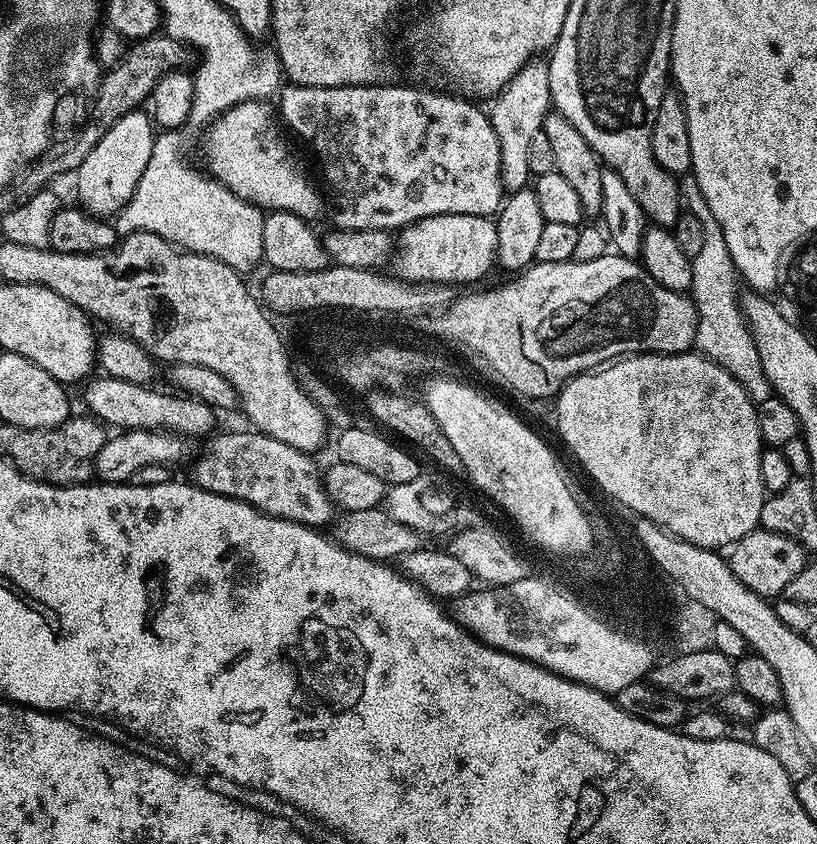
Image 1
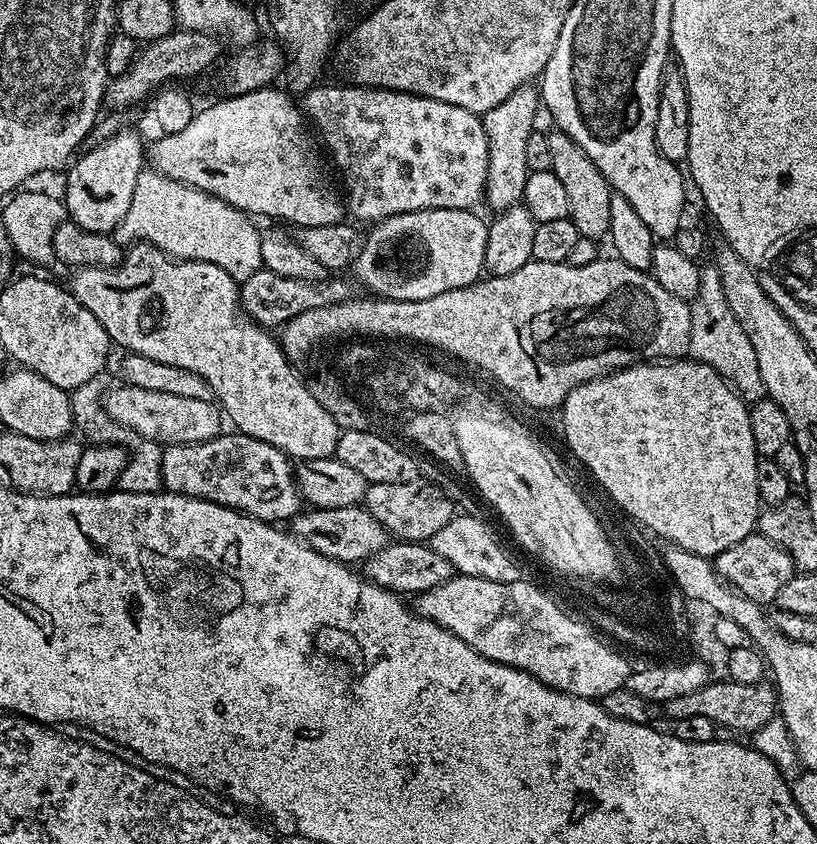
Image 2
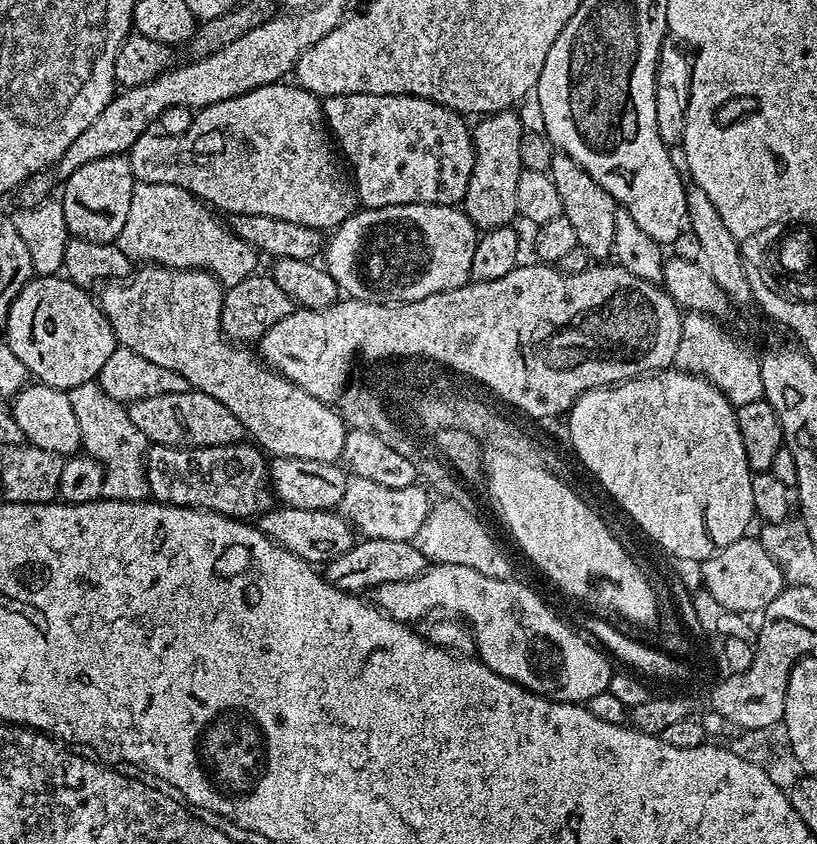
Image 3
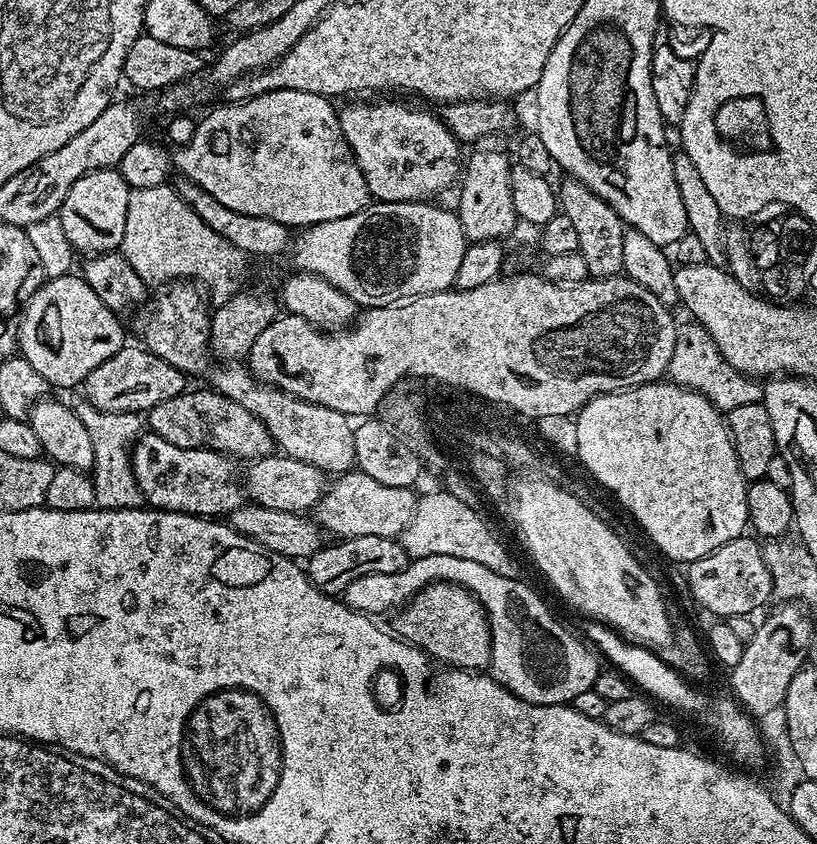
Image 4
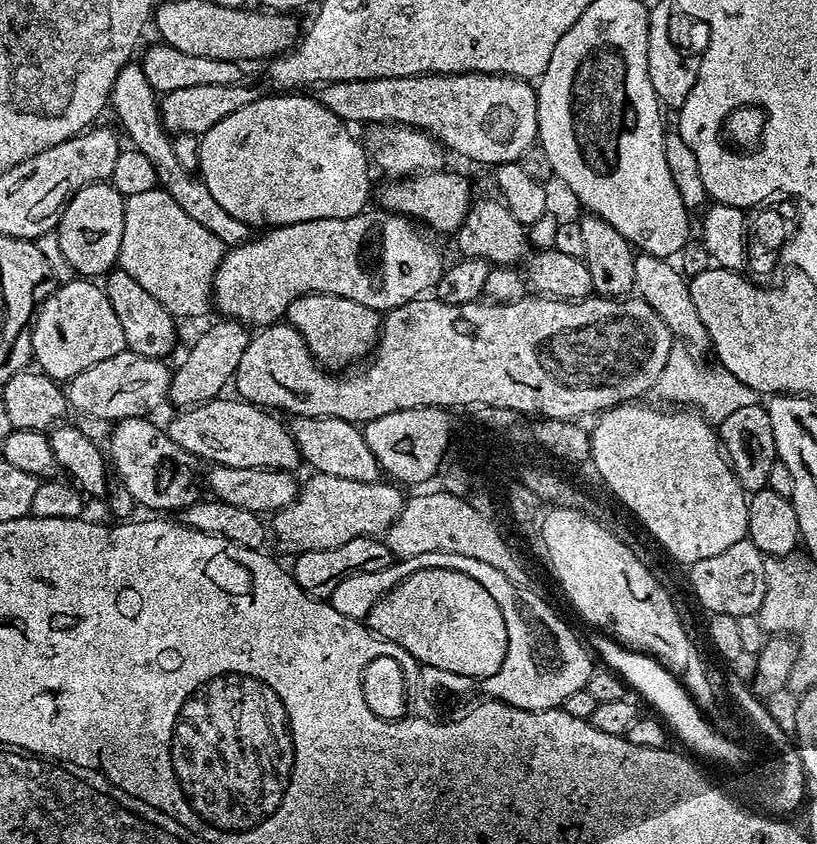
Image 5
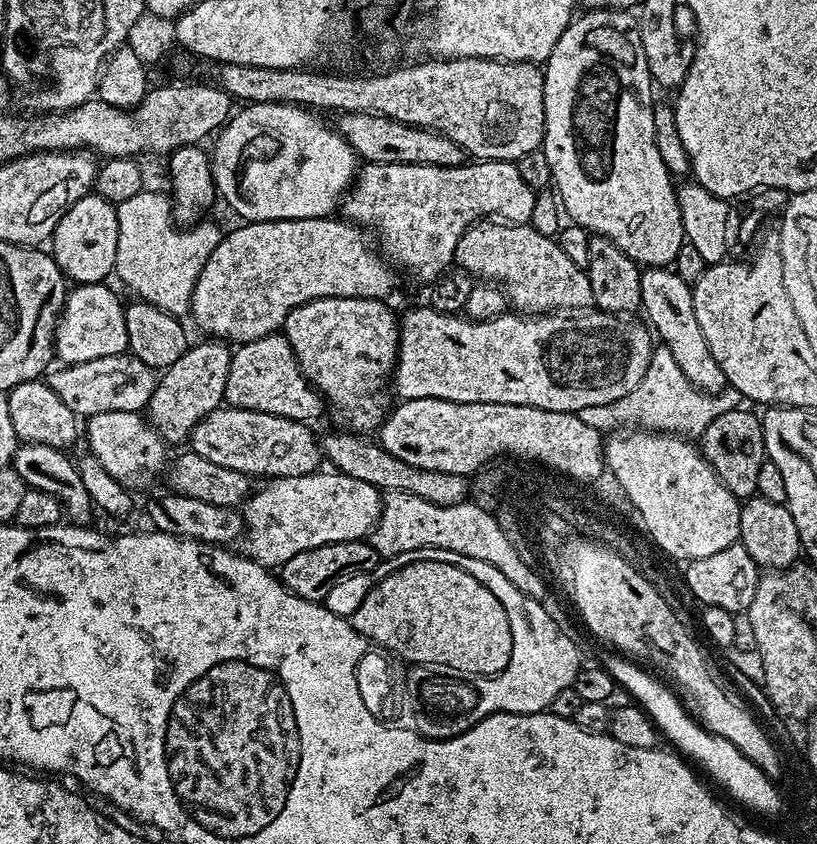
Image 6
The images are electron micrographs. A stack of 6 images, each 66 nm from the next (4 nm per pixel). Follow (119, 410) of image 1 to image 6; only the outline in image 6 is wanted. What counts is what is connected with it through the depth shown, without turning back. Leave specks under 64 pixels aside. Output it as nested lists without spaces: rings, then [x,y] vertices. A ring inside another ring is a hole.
[[[221,406],[194,426],[190,437],[191,451],[209,462],[244,472],[249,478],[264,476],[305,476],[322,464],[322,444],[307,423],[258,410]]]

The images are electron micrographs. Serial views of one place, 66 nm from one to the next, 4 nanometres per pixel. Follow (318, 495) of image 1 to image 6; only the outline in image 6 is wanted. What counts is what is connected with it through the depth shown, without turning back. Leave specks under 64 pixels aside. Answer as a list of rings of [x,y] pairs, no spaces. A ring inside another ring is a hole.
[[[109,410],[106,414],[94,414],[87,417],[88,448],[87,451],[102,467],[106,474],[114,478],[121,486],[129,490],[148,488],[156,479],[161,479],[169,463],[169,445],[156,433],[155,428],[141,413],[130,410]]]

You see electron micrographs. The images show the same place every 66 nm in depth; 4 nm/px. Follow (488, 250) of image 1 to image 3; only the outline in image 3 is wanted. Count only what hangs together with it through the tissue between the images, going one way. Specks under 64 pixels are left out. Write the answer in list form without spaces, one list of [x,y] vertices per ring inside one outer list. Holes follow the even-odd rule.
[[[450,204],[361,207],[327,237],[322,264],[345,297],[405,304],[469,283],[477,239],[472,219]]]

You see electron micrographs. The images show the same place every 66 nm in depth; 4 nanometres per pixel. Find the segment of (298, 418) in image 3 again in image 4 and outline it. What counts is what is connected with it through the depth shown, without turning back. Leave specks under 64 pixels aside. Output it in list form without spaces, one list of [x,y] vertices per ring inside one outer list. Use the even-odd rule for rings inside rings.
[[[173,282],[161,287],[160,292],[147,301],[148,312],[141,311],[140,336],[143,347],[153,352],[158,358],[170,362],[170,366],[177,368],[179,372],[191,374],[191,372],[204,372],[210,361],[210,349],[208,346],[208,321],[210,308],[200,301],[199,287],[188,282]],[[228,362],[216,367],[220,368],[212,372],[211,387],[226,398],[238,402],[238,406],[244,406],[254,418],[258,418],[272,435],[273,445],[283,455],[298,462],[310,462],[310,466],[318,466],[318,470],[326,474],[343,474],[356,468],[354,428],[349,417],[279,392],[277,388],[271,388],[268,384],[261,384],[247,367],[239,363]]]

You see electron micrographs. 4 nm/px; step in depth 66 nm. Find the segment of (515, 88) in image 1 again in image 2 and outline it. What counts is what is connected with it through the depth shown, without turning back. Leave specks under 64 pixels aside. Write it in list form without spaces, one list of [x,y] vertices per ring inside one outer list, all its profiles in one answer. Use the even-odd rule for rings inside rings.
[[[525,86],[514,90],[514,94],[506,98],[506,102],[498,102],[494,110],[483,113],[490,150],[483,203],[489,204],[494,210],[493,213],[499,214],[508,208],[515,208],[518,202],[523,201],[529,174],[526,166],[526,138],[530,138],[530,134],[537,127],[536,107],[539,109],[541,104],[539,91],[535,87]]]

